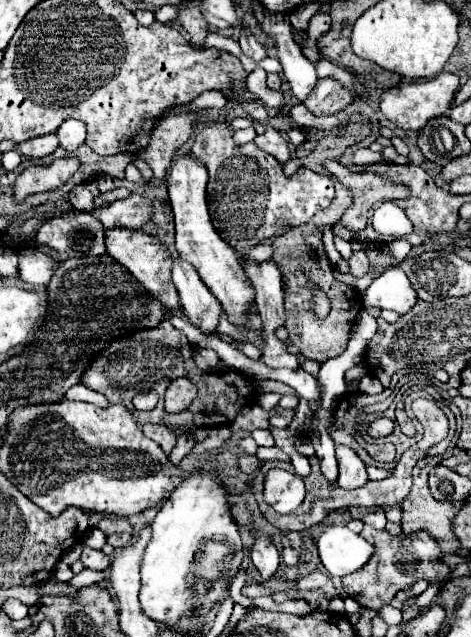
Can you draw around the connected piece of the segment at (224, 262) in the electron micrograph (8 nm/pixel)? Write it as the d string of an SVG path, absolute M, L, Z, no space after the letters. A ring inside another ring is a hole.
M184 154L172 162L172 172L168 176L168 194L170 204L174 210L174 224L176 224L176 250L182 260L192 264L200 274L200 280L208 286L208 290L220 300L228 320L236 326L242 326L250 312L250 304L254 302L254 286L242 268L240 256L224 242L218 232L214 230L208 214L206 204L206 182L208 170L192 156Z

